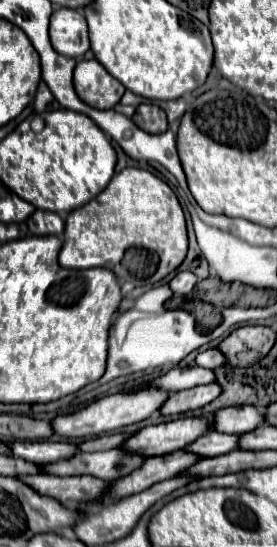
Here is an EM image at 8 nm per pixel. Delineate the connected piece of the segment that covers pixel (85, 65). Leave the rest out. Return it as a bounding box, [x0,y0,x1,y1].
[74,60,126,110]

